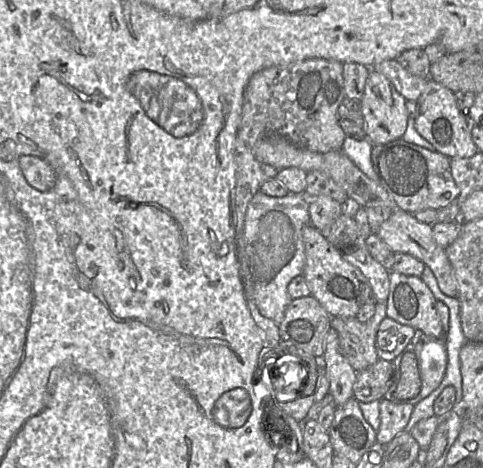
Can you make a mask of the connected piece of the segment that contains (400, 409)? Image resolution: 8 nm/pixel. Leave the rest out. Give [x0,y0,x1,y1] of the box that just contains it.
[376,399,414,445]

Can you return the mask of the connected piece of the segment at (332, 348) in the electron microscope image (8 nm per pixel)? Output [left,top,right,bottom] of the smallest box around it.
[322,328,357,406]

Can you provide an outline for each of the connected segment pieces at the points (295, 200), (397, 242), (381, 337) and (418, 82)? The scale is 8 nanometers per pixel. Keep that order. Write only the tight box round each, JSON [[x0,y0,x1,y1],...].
[[237,191,310,325],[376,209,458,298],[376,317,415,361],[373,59,428,101]]

